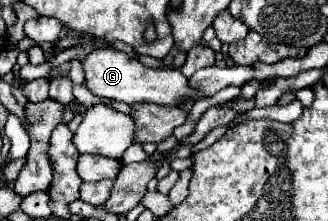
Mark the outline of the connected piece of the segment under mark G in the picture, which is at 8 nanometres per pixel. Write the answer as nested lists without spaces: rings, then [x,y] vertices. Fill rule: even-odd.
[[[94,48],[84,60],[84,86],[98,98],[108,98],[126,104],[138,102],[152,102],[162,106],[178,106],[184,96],[196,98],[196,90],[188,86],[188,78],[182,76],[180,70],[152,70],[146,68],[136,58],[130,58],[126,52],[116,48]]]

